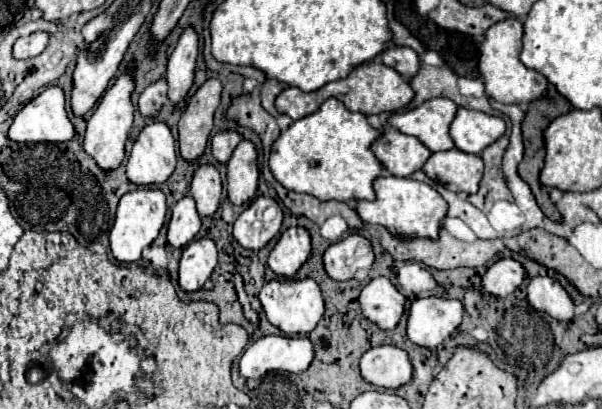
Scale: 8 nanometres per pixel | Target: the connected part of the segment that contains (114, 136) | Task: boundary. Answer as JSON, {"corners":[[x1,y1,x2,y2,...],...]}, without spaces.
{"corners":[[121,74,117,82,105,92,101,104,93,112,93,116,87,122,87,132,83,140,85,152,97,162,97,166,105,172,115,170,121,166,125,158,125,142,129,138,129,130,133,124,133,104,131,104,131,92,133,92,133,78,131,74]]}

